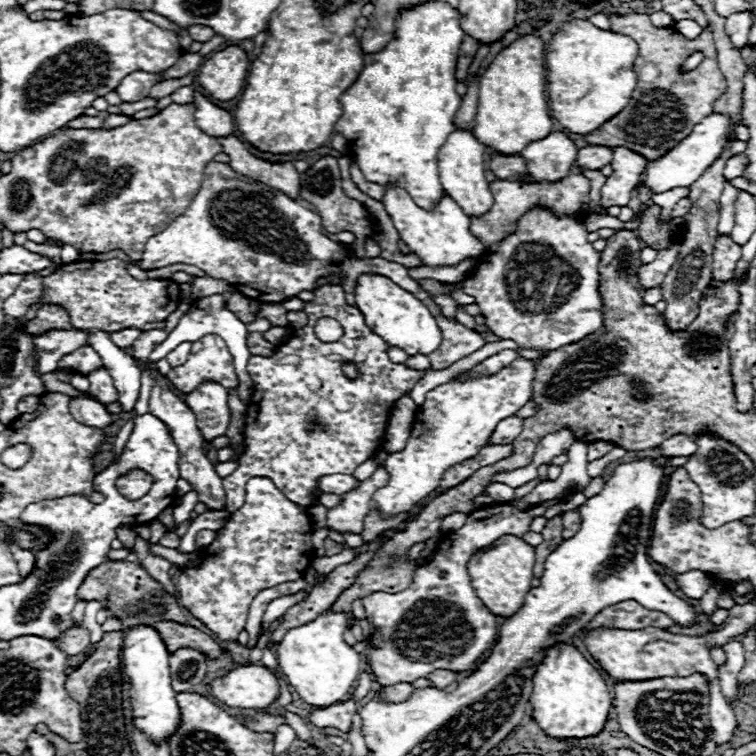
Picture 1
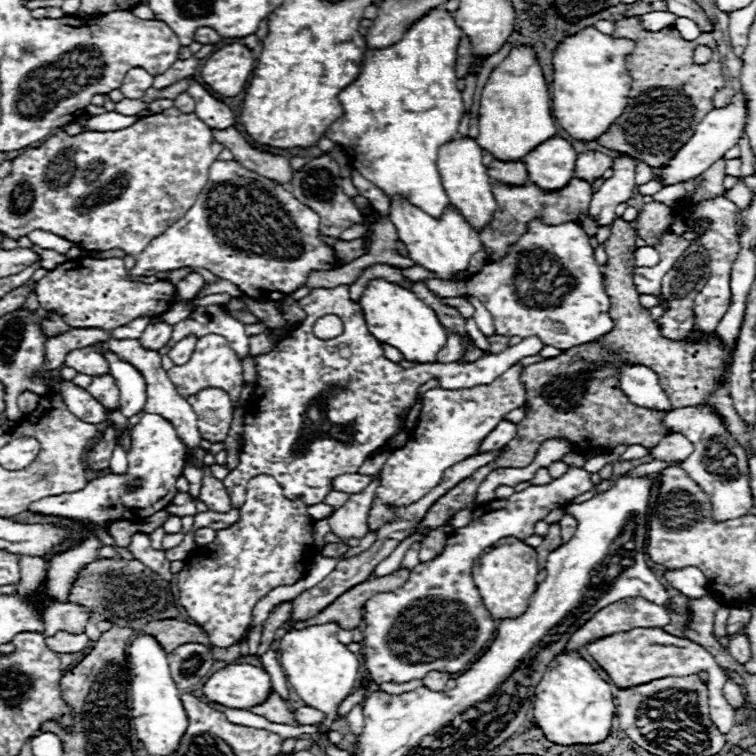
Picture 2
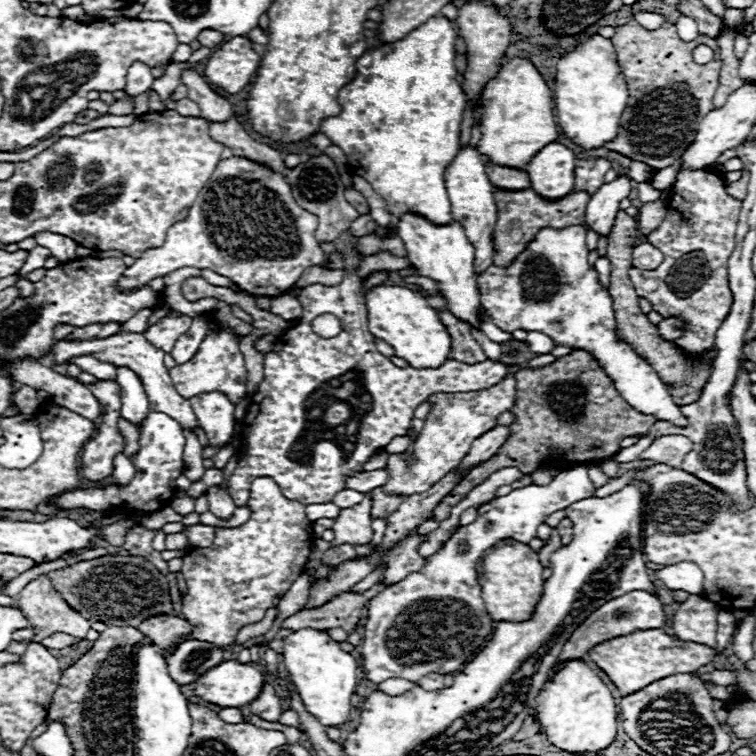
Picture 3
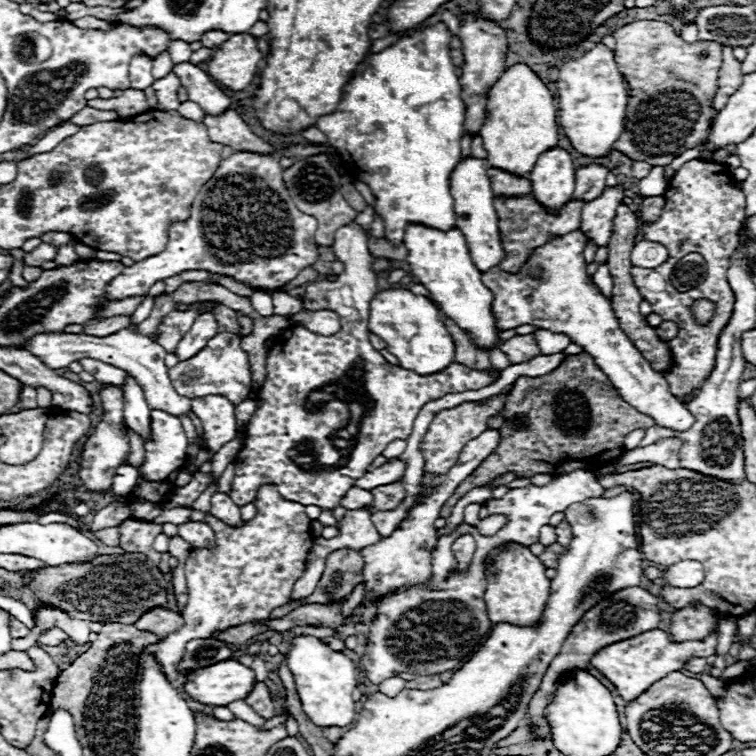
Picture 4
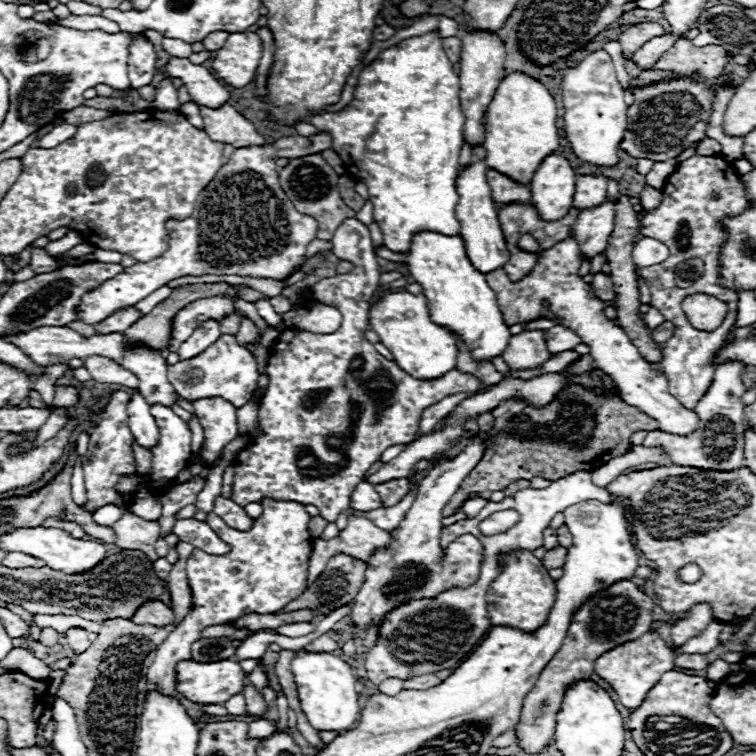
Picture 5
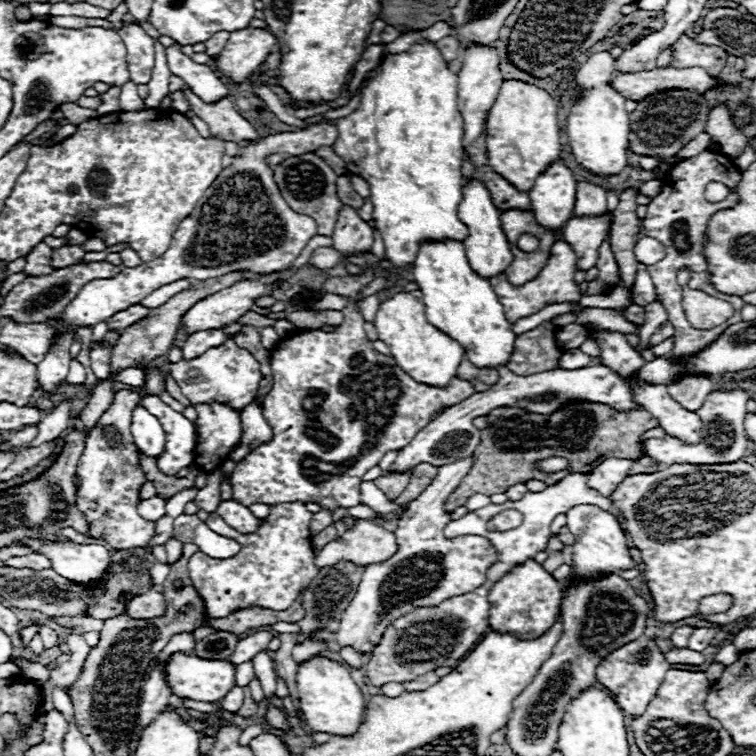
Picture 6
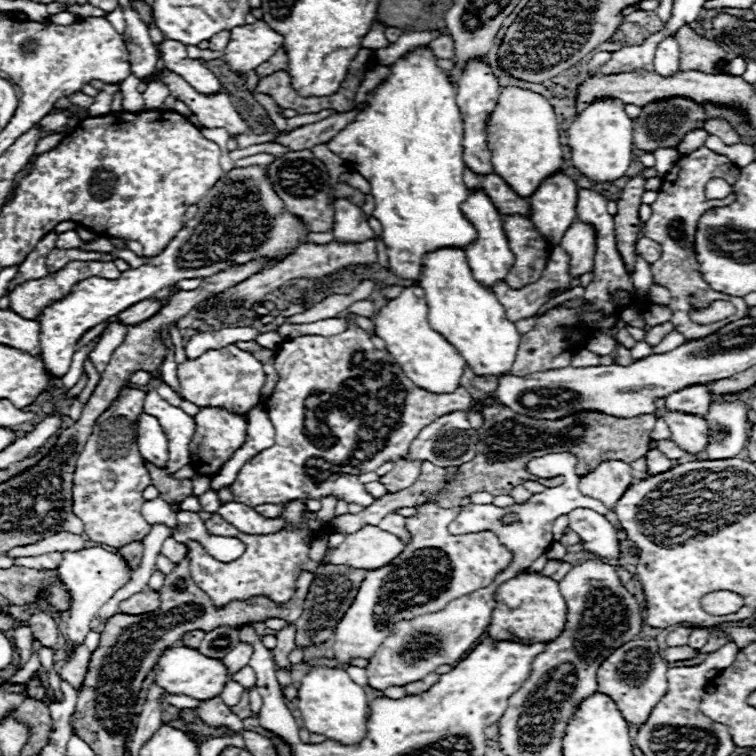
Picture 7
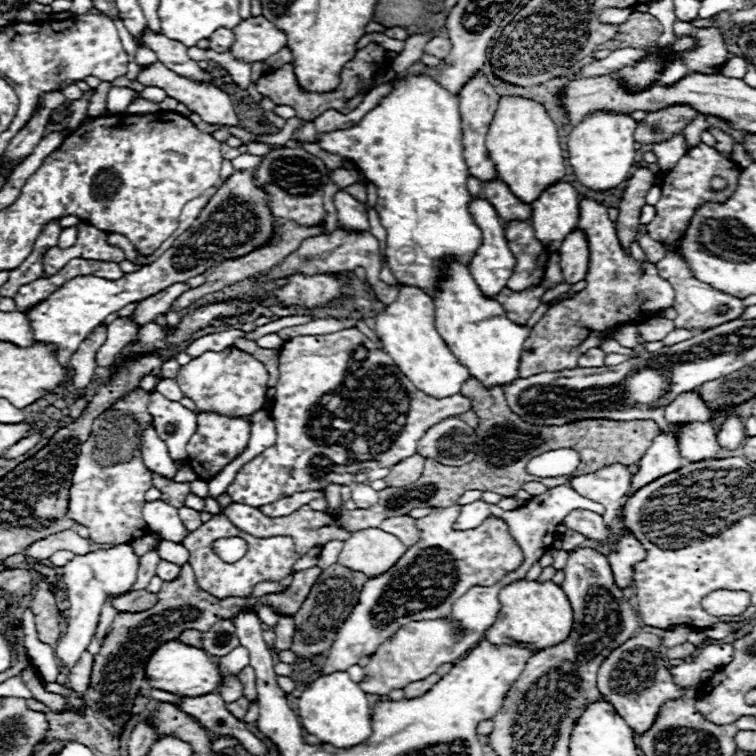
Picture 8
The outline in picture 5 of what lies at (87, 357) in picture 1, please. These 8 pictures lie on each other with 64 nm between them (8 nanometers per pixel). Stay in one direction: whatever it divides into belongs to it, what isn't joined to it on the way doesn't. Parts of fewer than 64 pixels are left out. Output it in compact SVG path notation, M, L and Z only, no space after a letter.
M88 356L84 360L84 366L96 382L122 384L122 386L130 386L130 388L138 388L138 384L140 384L138 378L130 370L114 364L112 360L108 360L104 356Z

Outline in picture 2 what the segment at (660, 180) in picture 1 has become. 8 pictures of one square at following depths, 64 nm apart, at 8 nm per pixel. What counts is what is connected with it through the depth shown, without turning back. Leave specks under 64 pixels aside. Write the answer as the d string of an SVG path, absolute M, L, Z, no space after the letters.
M742 92L732 96L732 102L726 108L714 108L712 112L708 112L702 118L702 122L696 126L694 136L680 148L680 152L668 162L668 166L658 168L658 176L662 176L666 184L678 184L678 182L690 180L692 176L700 176L714 162L718 162L726 150L738 144L740 134L746 128L746 114L748 114L748 106L746 106L746 98Z

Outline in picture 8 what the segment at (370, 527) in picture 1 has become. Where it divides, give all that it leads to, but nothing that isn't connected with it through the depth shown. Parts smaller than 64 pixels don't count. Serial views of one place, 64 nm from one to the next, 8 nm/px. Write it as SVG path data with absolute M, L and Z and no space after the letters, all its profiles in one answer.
M420 454L412 456L408 460L402 460L394 468L390 468L390 474L386 476L386 484L388 486L406 486L406 484L416 482L422 476L424 462L426 462L426 458Z

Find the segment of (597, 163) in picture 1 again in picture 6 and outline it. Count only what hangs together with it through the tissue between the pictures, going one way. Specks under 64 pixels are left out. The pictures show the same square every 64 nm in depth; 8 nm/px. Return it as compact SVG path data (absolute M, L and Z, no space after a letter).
M578 182L574 216L596 216L606 212L606 190L594 184Z

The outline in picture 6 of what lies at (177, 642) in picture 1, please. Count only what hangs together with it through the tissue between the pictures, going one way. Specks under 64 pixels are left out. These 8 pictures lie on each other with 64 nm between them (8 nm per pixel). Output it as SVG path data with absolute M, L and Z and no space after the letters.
M152 590L140 596L134 596L126 602L126 614L132 618L154 618L164 614L164 600L162 594Z

